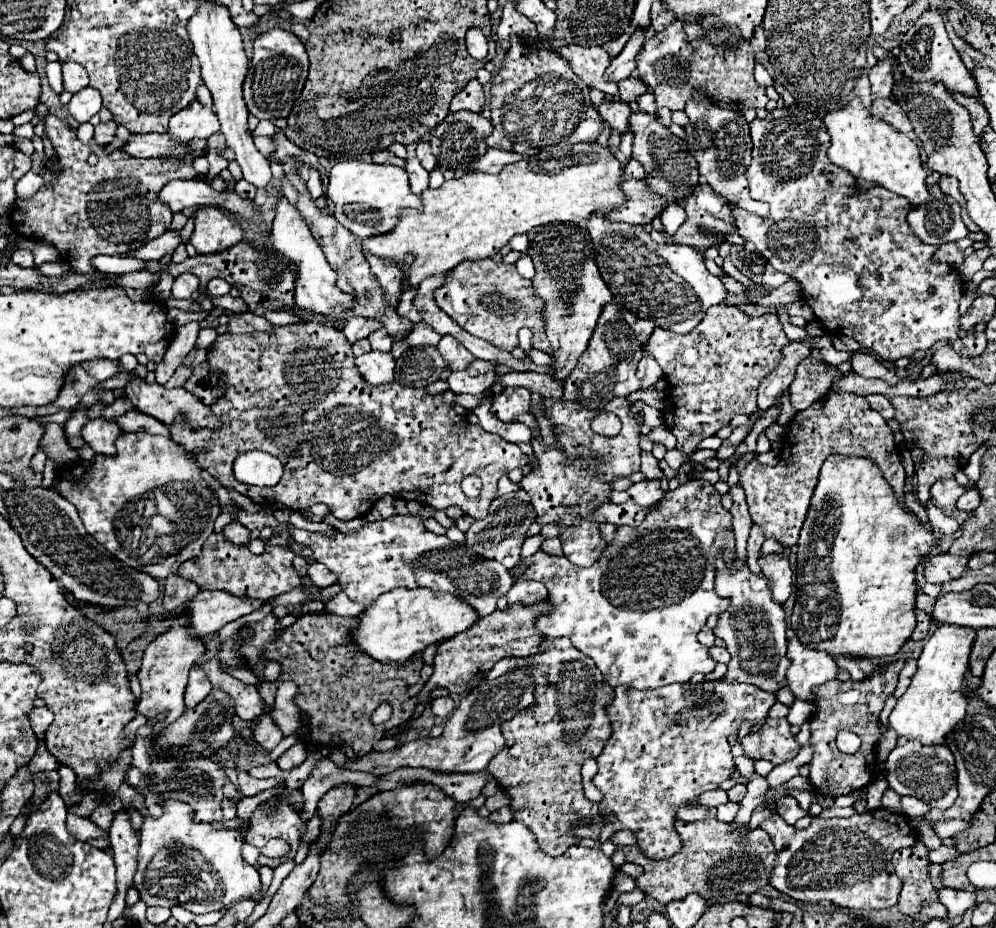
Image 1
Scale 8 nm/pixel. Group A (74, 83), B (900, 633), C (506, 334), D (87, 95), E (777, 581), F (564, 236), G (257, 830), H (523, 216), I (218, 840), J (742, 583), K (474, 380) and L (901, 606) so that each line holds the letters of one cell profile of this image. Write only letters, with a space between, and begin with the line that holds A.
A
B L
C
D
E
F
G
H
I
J
K

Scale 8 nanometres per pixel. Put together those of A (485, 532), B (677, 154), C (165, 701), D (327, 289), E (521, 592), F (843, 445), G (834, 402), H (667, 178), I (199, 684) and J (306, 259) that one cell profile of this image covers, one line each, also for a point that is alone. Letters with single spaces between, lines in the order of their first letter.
A
B H
C
D J
E
F G
I

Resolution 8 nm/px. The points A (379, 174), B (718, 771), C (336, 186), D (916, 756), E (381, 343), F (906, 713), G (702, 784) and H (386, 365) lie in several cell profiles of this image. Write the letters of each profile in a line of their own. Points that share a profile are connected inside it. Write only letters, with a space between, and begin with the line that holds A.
A C
B G
D
E
F
H

